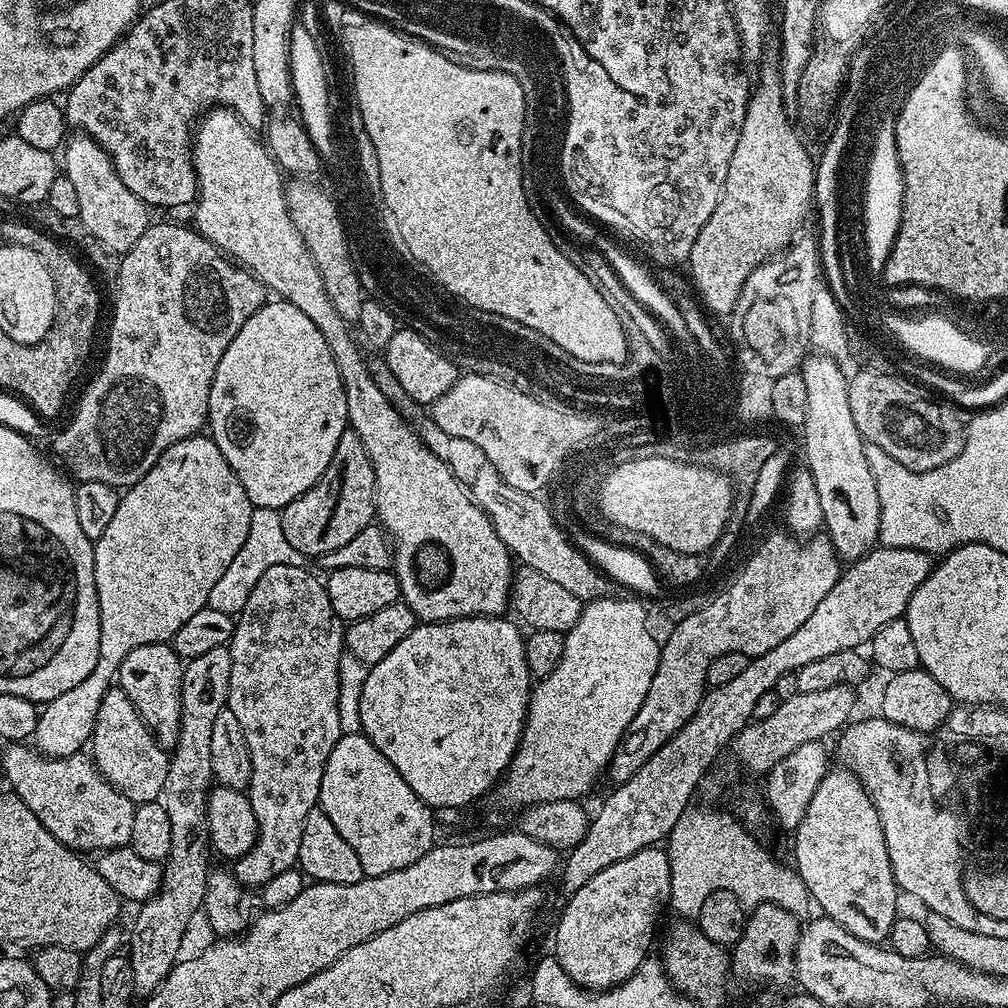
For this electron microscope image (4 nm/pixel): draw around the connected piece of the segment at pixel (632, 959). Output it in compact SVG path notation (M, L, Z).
M653 846L651 848L643 848L642 850L638 850L638 854L630 854L630 858L622 858L622 862L614 862L614 866L606 866L602 870L598 870L598 874L594 874L590 878L590 882L586 882L586 886L582 886L579 888L579 890L574 893L574 895L567 897L566 903L568 905L565 906L564 908L564 913L561 914L560 916L560 921L557 922L556 924L556 949L554 949L554 955L558 962L562 966L562 970L566 970L566 974L570 974L570 978L572 981L575 982L575 984L580 985L581 988L586 988L589 990L603 990L606 988L617 988L623 980L629 980L631 976L636 973L637 970L640 969L642 966L642 962L646 959L649 959L650 952L647 952L648 948L648 943L651 942L652 940L652 931L655 930L656 928L656 919L659 918L660 915L663 914L664 908L666 912L666 905L669 903L670 900L670 862L668 861L668 854L667 851L663 847L660 846Z

